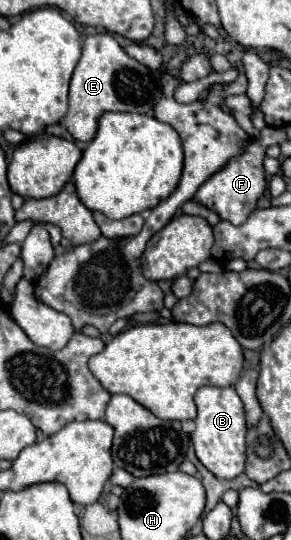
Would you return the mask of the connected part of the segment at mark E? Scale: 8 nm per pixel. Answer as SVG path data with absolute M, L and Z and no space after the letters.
M94 34L84 40L82 58L78 60L72 74L68 93L69 110L64 124L74 140L90 142L96 134L98 118L106 110L152 114L152 108L156 106L160 96L162 88L156 76L146 66L130 58L112 34Z

